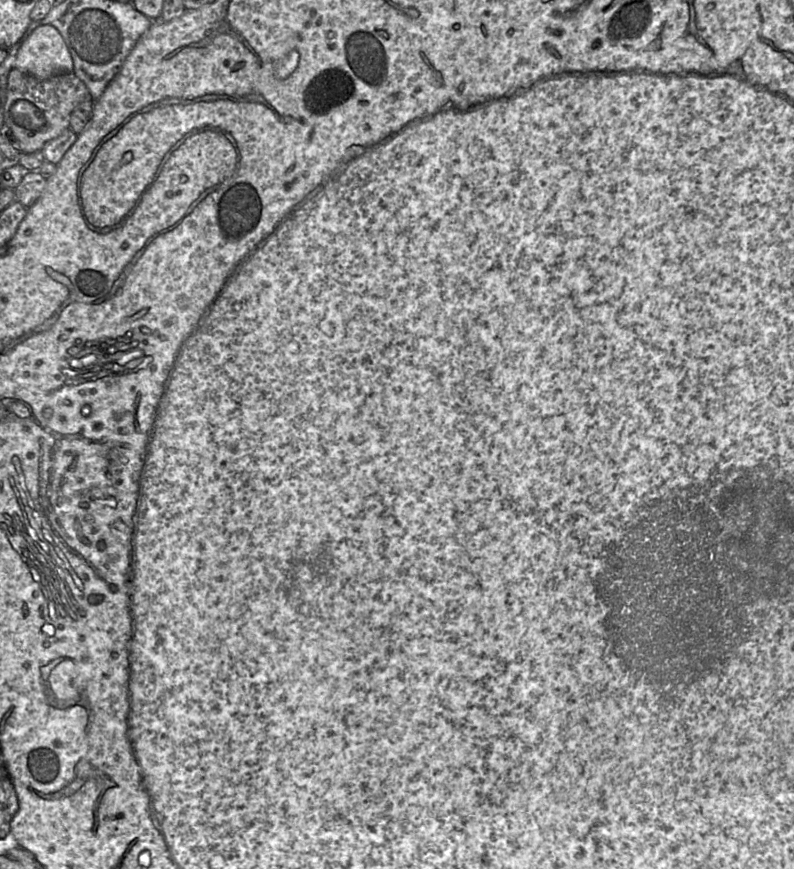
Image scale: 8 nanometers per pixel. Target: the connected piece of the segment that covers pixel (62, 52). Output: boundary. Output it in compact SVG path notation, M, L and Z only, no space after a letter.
M52 25L37 27L22 43L14 68L44 80L72 73L73 60L59 31Z

